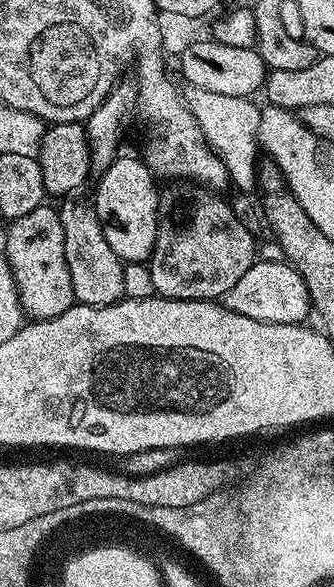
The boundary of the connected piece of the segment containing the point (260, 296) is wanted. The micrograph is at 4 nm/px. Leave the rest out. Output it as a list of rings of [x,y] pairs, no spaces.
[[[261,259],[236,281],[236,285],[225,295],[224,305],[241,316],[274,324],[305,322],[312,311],[310,294],[298,271],[286,261],[268,262]]]

